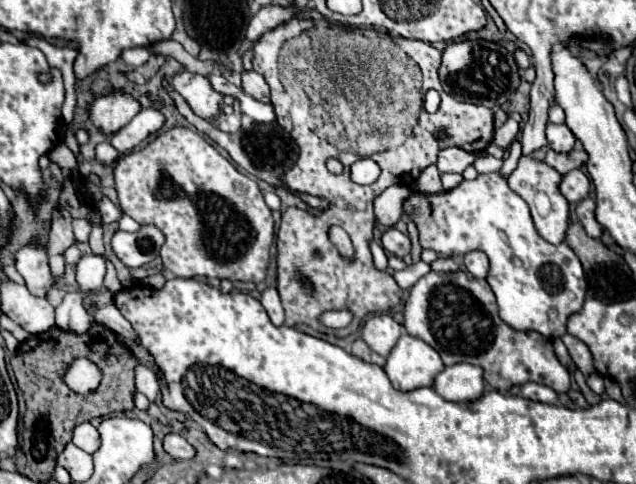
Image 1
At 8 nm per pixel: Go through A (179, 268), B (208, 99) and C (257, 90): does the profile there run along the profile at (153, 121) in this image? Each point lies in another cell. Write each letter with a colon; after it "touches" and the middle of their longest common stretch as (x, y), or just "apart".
A: touches (154, 136)
B: apart
C: apart

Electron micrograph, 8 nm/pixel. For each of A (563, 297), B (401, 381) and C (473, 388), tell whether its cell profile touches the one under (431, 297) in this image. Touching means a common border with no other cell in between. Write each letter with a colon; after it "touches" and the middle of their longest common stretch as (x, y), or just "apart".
A: touches (507, 322)
B: touches (428, 346)
C: touches (476, 366)

